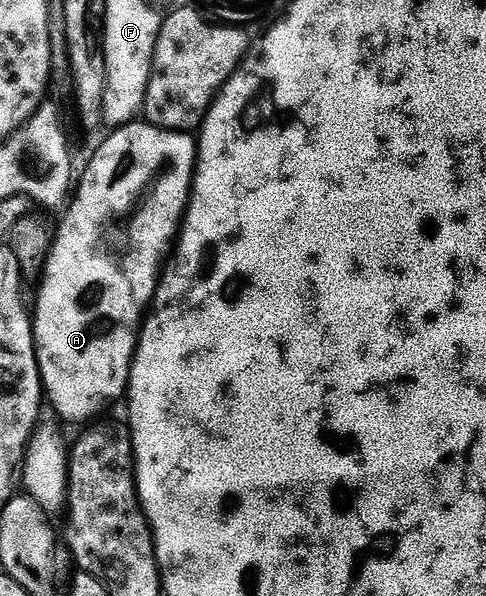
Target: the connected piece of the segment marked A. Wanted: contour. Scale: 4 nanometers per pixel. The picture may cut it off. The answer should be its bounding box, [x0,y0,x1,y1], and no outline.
[33,120,197,424]

